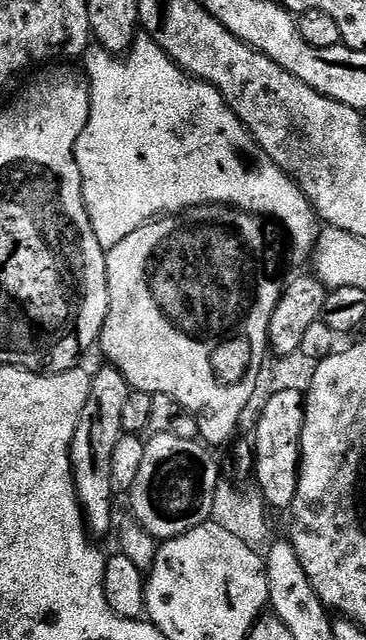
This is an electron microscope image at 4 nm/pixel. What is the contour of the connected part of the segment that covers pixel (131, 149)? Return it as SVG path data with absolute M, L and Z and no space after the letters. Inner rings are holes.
M148 35L138 36L128 53L114 55L100 47L90 47L85 50L83 69L89 79L89 94L91 95L91 111L87 127L79 135L75 143L75 159L81 172L81 186L83 187L83 199L87 207L87 215L91 219L91 227L95 231L95 239L99 239L99 247L110 249L115 243L123 243L131 231L139 231L139 227L148 225L150 221L160 218L162 215L180 215L188 210L196 209L203 205L223 205L234 209L242 209L245 213L255 213L262 219L274 217L283 228L289 232L289 241L293 244L293 257L297 261L308 262L313 255L313 249L317 246L317 237L322 231L317 212L313 204L305 197L300 185L289 174L284 173L278 165L268 159L261 159L258 165L248 165L241 152L251 145L248 129L234 113L229 110L229 104L223 99L223 95L213 85L201 81L198 77L191 77L184 73L179 66L156 45L152 37Z

